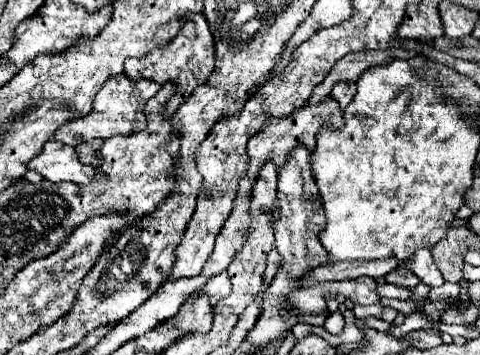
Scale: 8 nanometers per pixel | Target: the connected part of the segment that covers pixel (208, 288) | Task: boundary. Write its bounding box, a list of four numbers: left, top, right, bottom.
[189,271,231,307]

